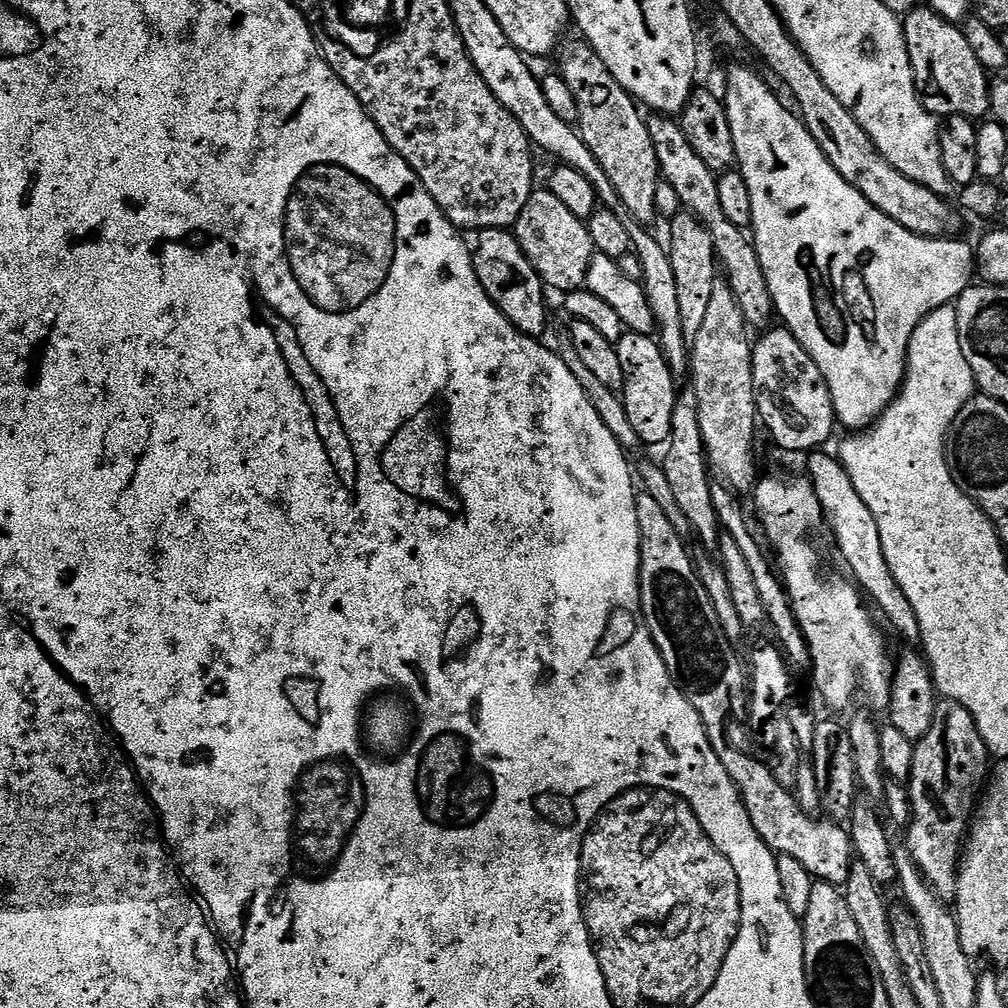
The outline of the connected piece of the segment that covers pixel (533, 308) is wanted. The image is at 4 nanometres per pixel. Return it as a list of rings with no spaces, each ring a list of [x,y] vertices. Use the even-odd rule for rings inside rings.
[[[499,228],[483,229],[479,236],[477,244],[474,244],[473,260],[480,285],[486,290],[487,296],[498,306],[500,312],[524,336],[543,337],[542,334],[546,328],[546,306],[544,304],[544,293],[546,293],[546,290],[536,269],[533,268],[531,262],[523,254],[516,237],[513,233]]]

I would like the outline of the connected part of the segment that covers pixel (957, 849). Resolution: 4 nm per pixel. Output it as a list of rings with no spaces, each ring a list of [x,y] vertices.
[[[945,699],[936,705],[936,717],[930,730],[914,745],[912,775],[906,784],[912,808],[911,820],[906,827],[906,851],[932,891],[941,900],[952,902],[956,898],[962,845],[973,821],[978,797],[989,779],[990,753],[982,734],[978,734],[970,710]]]

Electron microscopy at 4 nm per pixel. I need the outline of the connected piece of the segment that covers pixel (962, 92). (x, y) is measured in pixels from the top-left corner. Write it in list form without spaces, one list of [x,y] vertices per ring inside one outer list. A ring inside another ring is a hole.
[[[917,6],[907,13],[903,17],[902,27],[916,90],[922,97],[924,109],[937,118],[987,117],[990,112],[990,76],[966,42],[962,27],[951,20],[942,19],[927,6]]]

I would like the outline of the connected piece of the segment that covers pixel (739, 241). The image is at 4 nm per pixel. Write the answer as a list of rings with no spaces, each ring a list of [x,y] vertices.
[[[717,206],[695,209],[694,215],[700,223],[708,227],[713,240],[716,241],[716,258],[719,267],[722,269],[723,279],[727,280],[730,290],[738,302],[738,306],[744,312],[745,324],[753,329],[767,329],[774,320],[774,305],[772,303],[772,295],[768,289],[768,283],[766,282],[766,274],[762,270],[762,262],[756,253],[755,243],[748,241],[747,244],[744,241],[745,233],[731,225],[729,219]]]

